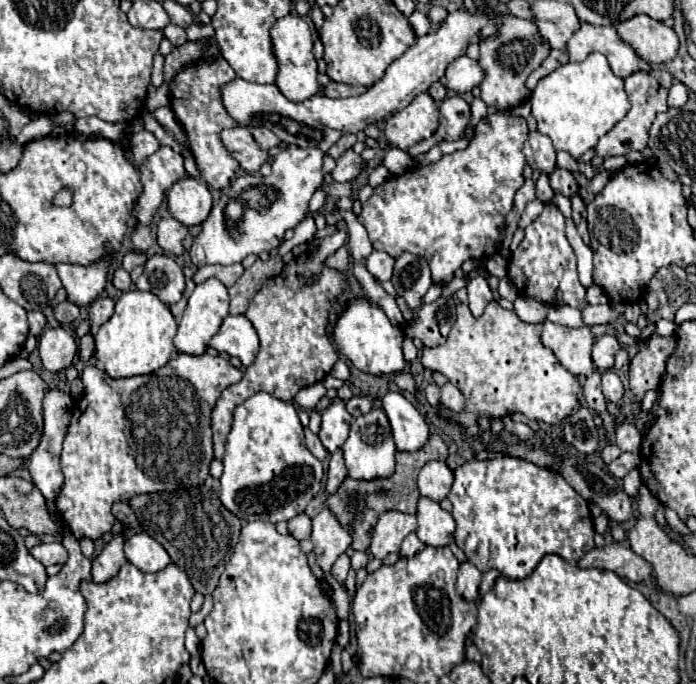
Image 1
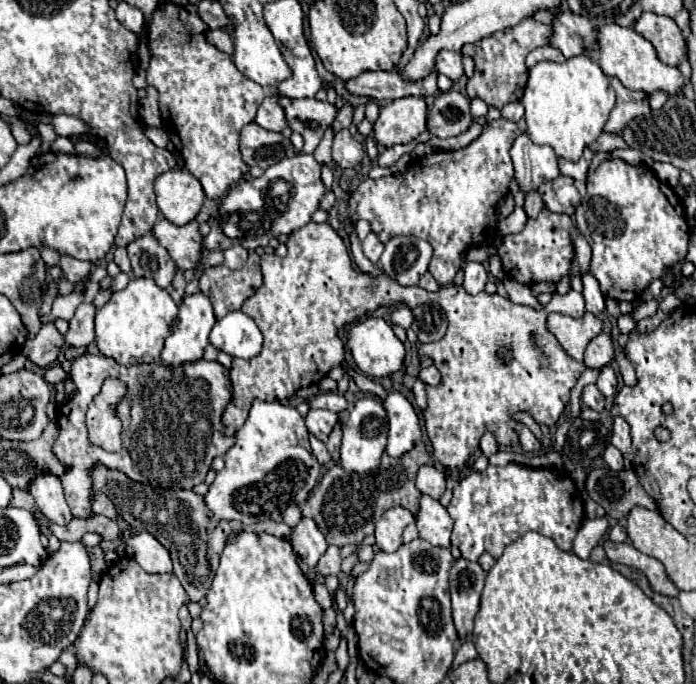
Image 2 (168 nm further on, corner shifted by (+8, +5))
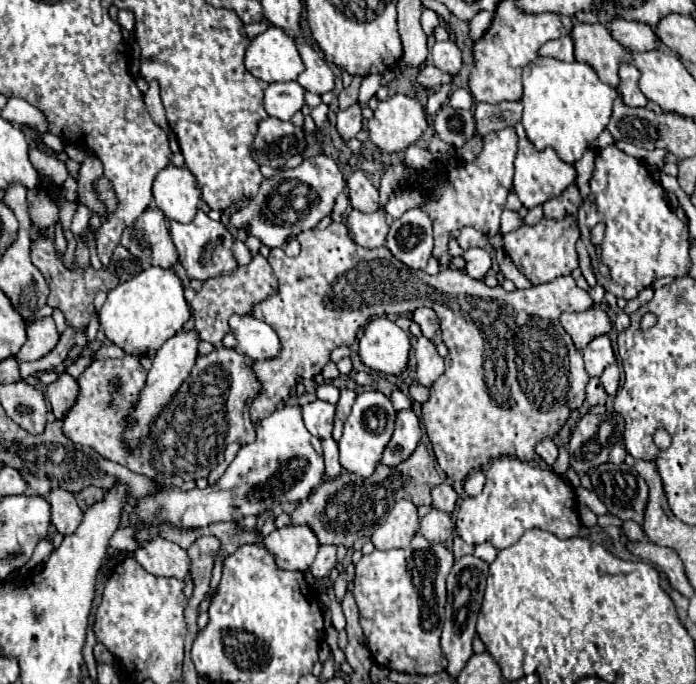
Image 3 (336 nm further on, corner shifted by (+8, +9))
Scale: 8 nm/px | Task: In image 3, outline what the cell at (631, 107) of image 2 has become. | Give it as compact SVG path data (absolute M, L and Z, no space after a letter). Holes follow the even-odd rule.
M622 63L618 93L622 95L628 107L646 107L648 103L648 99L644 97L644 93L638 87L638 79L640 79L640 71L630 63Z

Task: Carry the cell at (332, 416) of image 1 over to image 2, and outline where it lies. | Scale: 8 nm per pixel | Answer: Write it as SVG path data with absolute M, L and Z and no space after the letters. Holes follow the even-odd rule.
M310 409L310 413L306 415L306 427L308 431L320 439L322 443L326 443L330 431L334 429L334 425L338 423L338 413L328 411L328 409Z

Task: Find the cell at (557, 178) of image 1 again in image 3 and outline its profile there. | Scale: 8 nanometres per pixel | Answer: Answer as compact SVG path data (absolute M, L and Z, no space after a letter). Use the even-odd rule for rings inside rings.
M570 185L562 195L550 199L544 203L544 217L548 219L564 219L568 215L574 215L582 203L582 197L578 193L576 185Z

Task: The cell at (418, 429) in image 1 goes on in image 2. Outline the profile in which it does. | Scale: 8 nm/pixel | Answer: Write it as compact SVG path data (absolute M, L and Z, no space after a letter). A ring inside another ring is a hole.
M390 391L384 399L384 409L388 413L388 447L390 457L398 457L410 451L420 439L420 421L412 403L398 391Z

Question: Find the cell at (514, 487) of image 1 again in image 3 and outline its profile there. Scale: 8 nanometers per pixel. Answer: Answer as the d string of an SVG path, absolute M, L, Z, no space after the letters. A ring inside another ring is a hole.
M500 457L500 459L492 461L492 465L486 471L486 485L484 485L482 495L464 499L458 505L454 517L456 517L458 535L466 543L480 545L480 543L490 541L496 549L504 549L504 547L514 545L524 535L524 531L534 529L534 527L550 531L550 533L558 535L560 539L576 537L578 531L580 531L580 517L578 517L576 509L578 507L576 507L574 491L572 491L572 487L568 485L568 481L564 477L556 475L550 469L542 469L542 467L536 467L532 463L524 463L524 461L514 459L514 457Z

